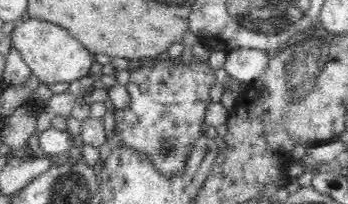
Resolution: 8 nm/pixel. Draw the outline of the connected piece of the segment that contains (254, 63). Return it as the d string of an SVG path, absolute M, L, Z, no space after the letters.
M239 48L226 55L224 67L231 79L247 85L265 74L269 57L261 50Z

